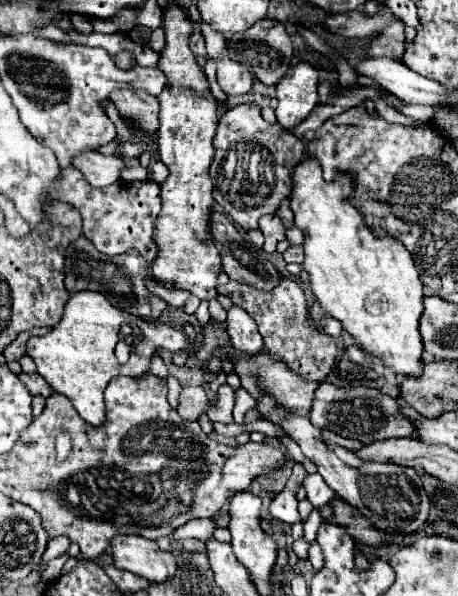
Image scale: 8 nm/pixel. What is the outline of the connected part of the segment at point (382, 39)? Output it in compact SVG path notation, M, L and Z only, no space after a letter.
M396 22L380 32L368 44L368 56L386 56L400 60L404 54L404 22Z

